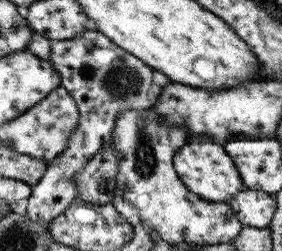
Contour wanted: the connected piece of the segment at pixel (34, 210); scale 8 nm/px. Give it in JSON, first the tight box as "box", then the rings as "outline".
{"box":[23,27,162,223],"outline":[[[92,27],[74,39],[51,41],[49,61],[61,74],[62,87],[75,99],[80,117],[69,135],[67,149],[48,163],[46,174],[32,186],[31,197],[23,207],[28,218],[39,223],[50,223],[77,202],[76,174],[87,167],[87,162],[99,150],[112,144],[119,113],[153,107],[162,92],[162,88],[153,83],[154,70],[150,66]]]}

